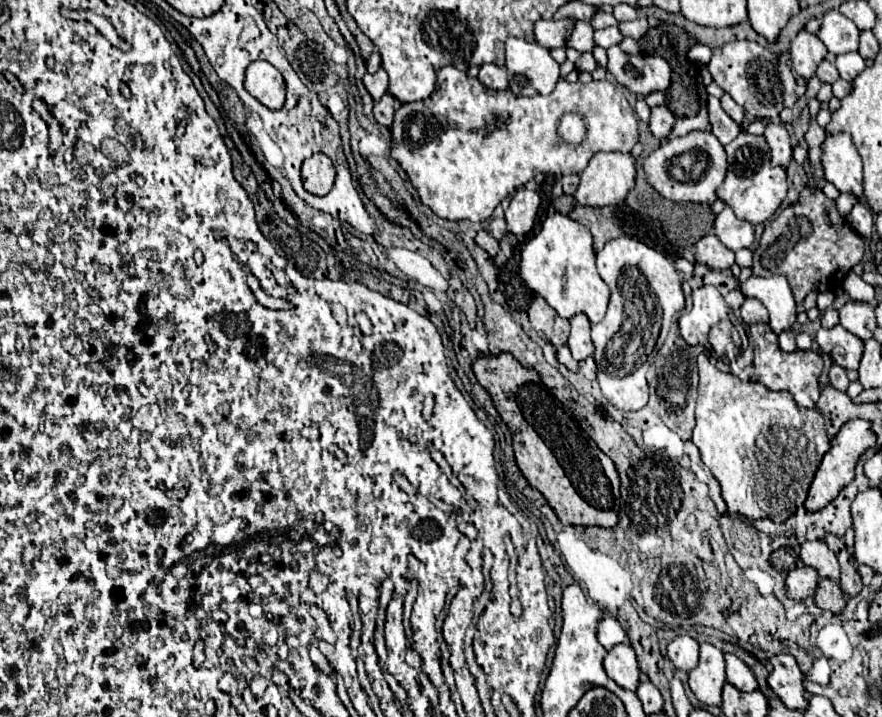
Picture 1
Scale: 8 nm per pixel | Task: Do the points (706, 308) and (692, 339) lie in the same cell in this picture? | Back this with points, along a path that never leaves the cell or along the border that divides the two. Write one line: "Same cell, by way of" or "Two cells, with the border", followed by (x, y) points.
Same cell, by way of (703, 324)

